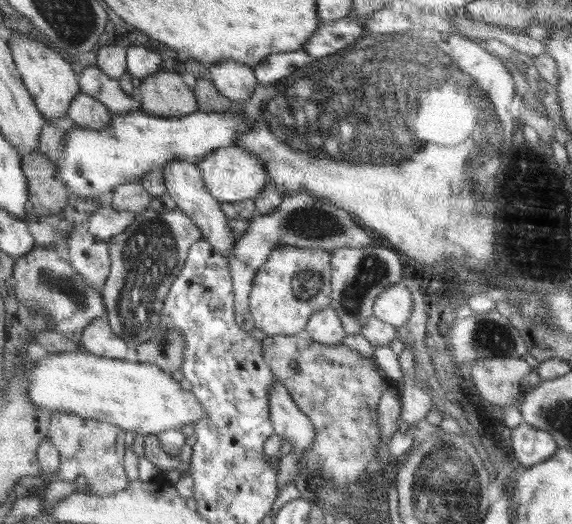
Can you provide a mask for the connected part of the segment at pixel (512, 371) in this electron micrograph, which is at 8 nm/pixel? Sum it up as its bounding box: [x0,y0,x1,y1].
[470,358,531,408]

